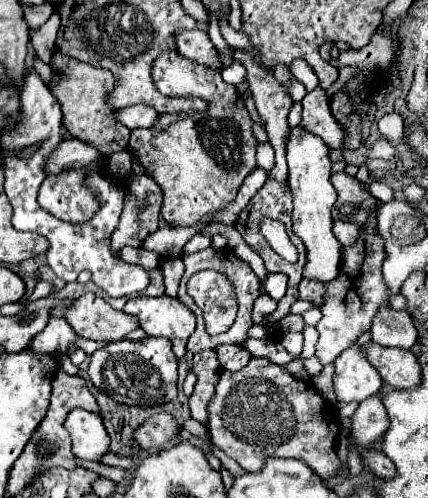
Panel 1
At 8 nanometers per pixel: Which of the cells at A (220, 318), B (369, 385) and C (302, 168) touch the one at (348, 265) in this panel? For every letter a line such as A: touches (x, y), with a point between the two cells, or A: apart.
A: apart
B: touches (351, 346)
C: touches (338, 271)

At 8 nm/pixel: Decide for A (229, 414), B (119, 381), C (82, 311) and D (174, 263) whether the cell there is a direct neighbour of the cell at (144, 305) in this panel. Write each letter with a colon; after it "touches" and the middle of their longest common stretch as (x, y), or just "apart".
A: apart
B: touches (168, 340)
C: touches (132, 316)
D: touches (170, 295)

